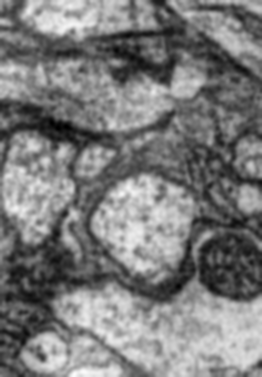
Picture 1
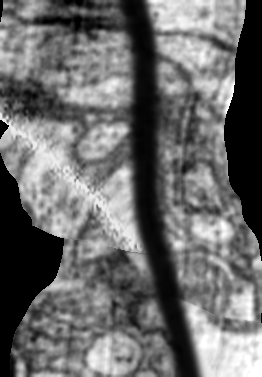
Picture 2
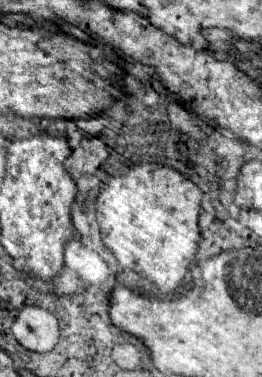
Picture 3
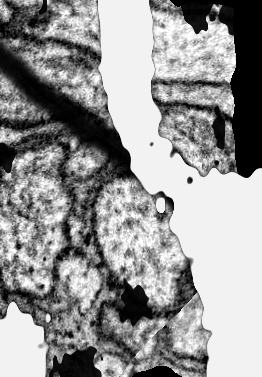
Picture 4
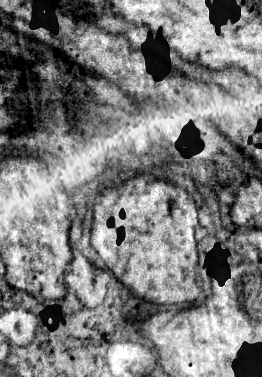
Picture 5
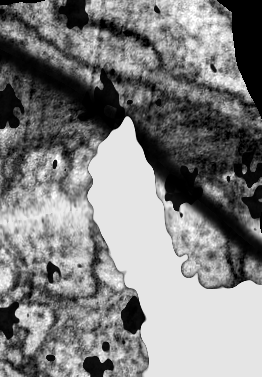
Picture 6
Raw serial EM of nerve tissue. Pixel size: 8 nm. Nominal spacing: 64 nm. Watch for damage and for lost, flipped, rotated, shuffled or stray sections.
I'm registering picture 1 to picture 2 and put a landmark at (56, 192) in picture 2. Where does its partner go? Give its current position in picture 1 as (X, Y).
(31, 201)

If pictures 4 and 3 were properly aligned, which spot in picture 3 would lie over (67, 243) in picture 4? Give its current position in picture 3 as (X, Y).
(75, 239)

